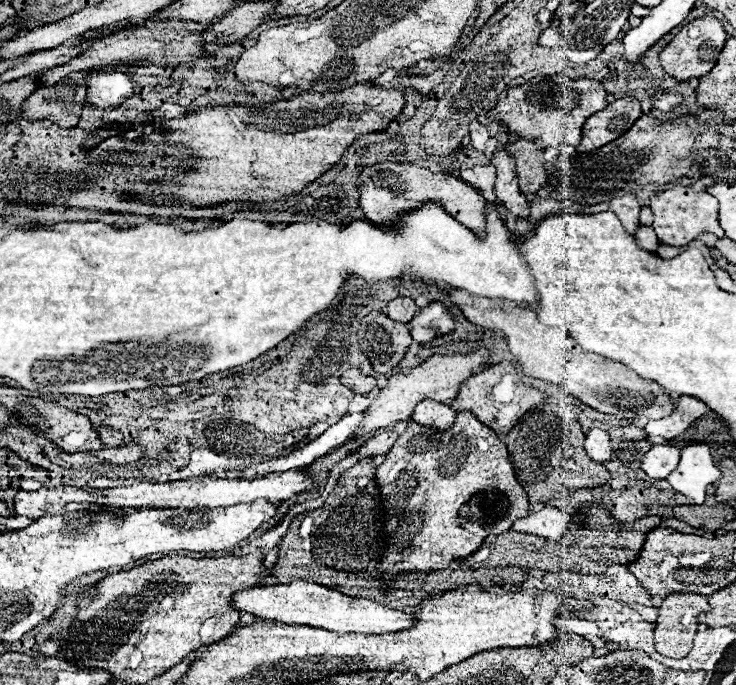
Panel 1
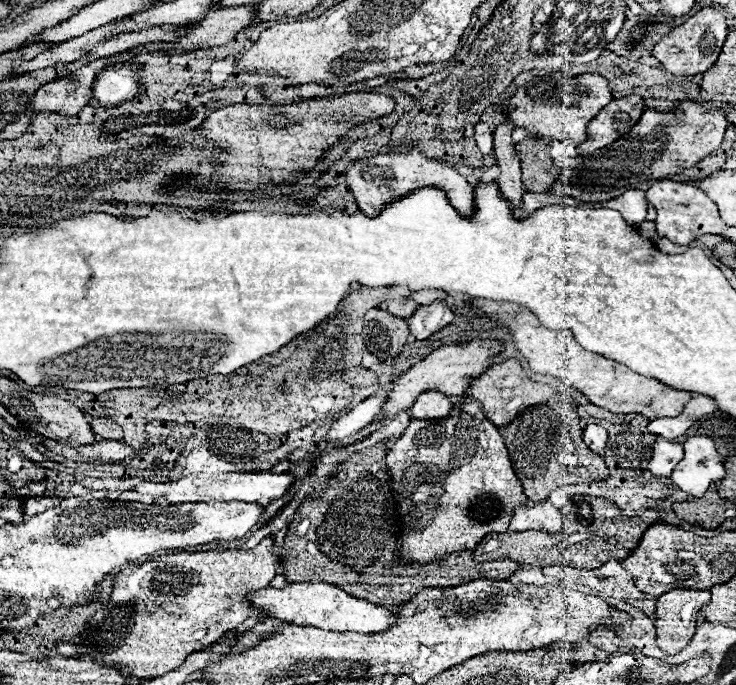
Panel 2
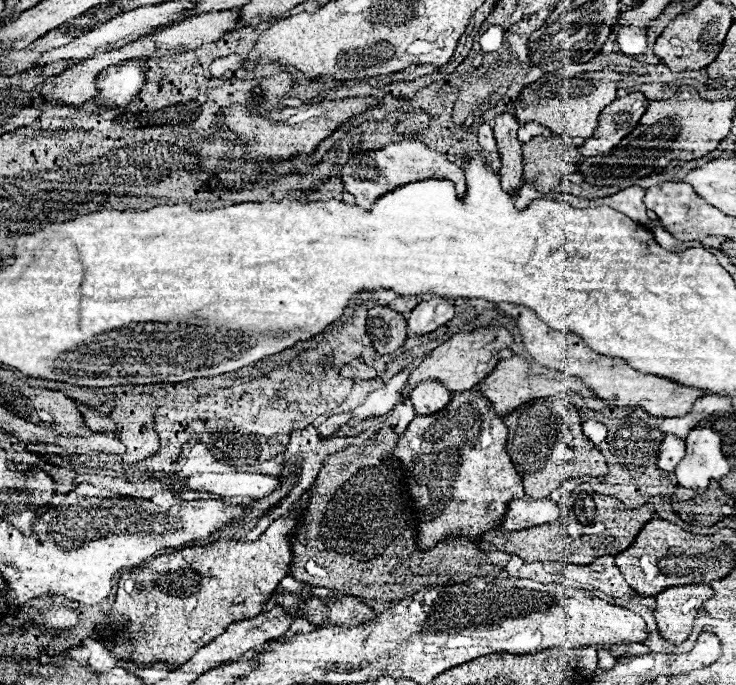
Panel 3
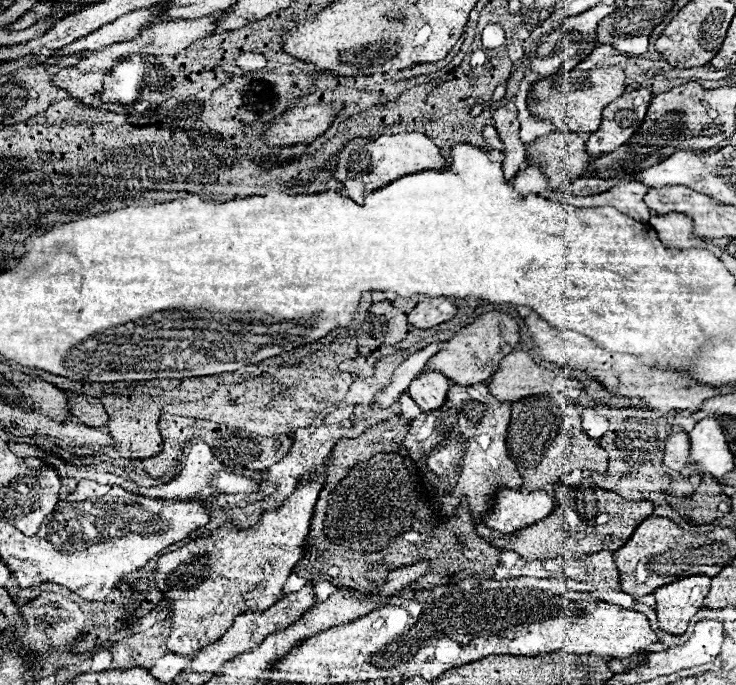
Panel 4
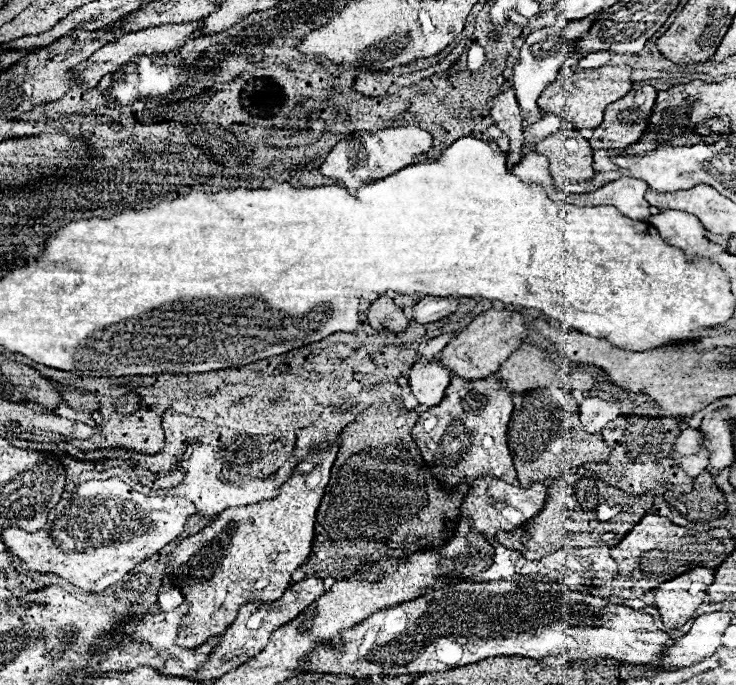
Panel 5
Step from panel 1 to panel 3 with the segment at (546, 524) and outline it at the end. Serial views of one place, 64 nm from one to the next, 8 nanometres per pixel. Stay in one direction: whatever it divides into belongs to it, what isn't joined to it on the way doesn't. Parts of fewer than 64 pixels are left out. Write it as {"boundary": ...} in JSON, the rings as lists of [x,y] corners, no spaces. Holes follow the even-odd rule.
{"boundary":[[[516,498],[510,500],[508,510],[502,518],[502,524],[498,526],[500,530],[522,530],[522,528],[532,528],[540,524],[550,524],[558,520],[560,510],[550,498],[542,500],[532,500],[532,498]]]}

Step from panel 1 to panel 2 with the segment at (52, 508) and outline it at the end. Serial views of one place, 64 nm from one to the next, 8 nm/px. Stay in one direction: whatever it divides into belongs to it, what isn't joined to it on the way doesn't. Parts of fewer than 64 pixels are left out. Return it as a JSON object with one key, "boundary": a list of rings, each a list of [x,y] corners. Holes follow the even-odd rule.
{"boundary":[[[20,492],[24,496],[24,510],[28,516],[36,516],[36,514],[42,514],[44,510],[48,508],[56,508],[60,502],[54,500],[54,494],[46,494],[46,496],[34,496],[34,494],[28,494],[26,492]]]}

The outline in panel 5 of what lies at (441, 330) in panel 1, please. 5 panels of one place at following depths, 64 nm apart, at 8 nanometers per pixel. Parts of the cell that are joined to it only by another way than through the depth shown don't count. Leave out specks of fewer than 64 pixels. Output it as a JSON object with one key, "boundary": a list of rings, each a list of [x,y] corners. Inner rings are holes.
{"boundary":[[[424,296],[414,308],[412,308],[412,320],[420,324],[436,322],[448,314],[452,314],[458,308],[458,302],[452,296],[438,298],[438,296]]]}

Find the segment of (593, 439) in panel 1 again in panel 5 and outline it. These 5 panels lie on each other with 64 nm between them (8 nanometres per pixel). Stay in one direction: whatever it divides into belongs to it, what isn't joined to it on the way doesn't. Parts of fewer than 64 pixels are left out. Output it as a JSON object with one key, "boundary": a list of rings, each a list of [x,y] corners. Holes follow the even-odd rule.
{"boundary":[[[588,396],[580,402],[578,414],[580,414],[582,426],[586,428],[586,432],[600,434],[600,430],[604,428],[606,422],[620,416],[620,408],[622,408],[622,402],[618,402],[618,400],[602,400],[602,398]]]}

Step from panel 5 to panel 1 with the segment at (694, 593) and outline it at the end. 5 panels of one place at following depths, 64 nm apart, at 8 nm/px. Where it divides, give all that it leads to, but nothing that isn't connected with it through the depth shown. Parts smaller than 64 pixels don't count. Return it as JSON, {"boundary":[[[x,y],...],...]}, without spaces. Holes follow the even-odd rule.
{"boundary":[[[674,592],[664,596],[658,610],[654,630],[656,650],[668,658],[684,658],[692,648],[700,612],[710,610],[708,596]]]}

